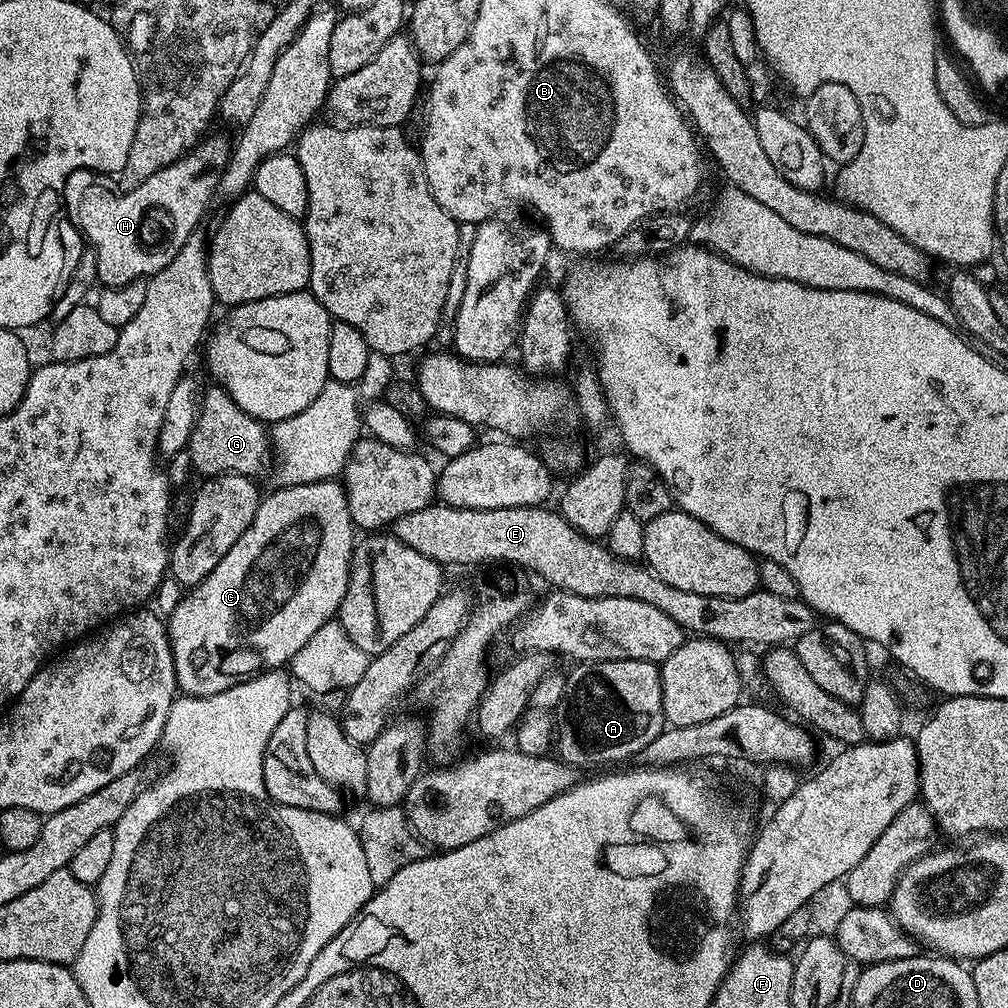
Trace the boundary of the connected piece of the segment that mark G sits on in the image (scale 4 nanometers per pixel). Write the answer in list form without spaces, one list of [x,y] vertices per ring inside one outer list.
[[[219,386],[205,387],[200,397],[200,413],[196,416],[196,425],[188,439],[187,450],[192,460],[191,467],[201,472],[201,477],[225,476],[228,472],[236,472],[239,476],[259,477],[263,470],[264,463],[270,460],[270,432],[261,421],[255,420],[230,394],[226,389]]]

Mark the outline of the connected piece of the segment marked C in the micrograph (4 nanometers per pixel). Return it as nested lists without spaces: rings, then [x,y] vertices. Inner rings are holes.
[[[339,479],[319,480],[313,484],[299,484],[289,488],[277,487],[276,492],[272,492],[261,499],[258,510],[254,514],[254,522],[246,526],[246,534],[230,546],[226,553],[226,558],[210,570],[210,574],[201,584],[196,585],[187,594],[184,594],[177,608],[166,616],[166,627],[168,629],[168,641],[172,647],[172,657],[174,658],[174,674],[176,675],[177,689],[185,696],[213,696],[222,694],[222,690],[230,690],[230,686],[238,686],[242,682],[252,680],[255,676],[261,676],[263,672],[280,670],[285,667],[310,638],[314,638],[323,624],[327,620],[333,619],[339,613],[342,606],[342,598],[346,598],[346,588],[350,582],[350,562],[352,561],[352,549],[354,539],[354,525],[348,513],[348,496],[344,493],[344,485]]]

